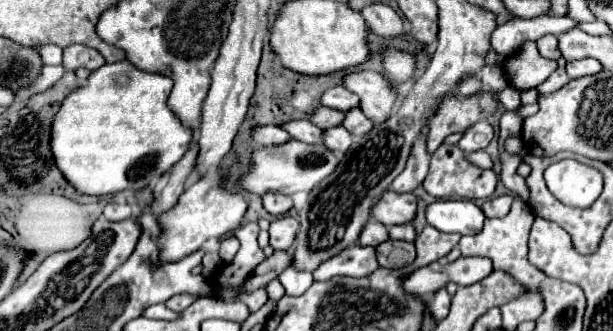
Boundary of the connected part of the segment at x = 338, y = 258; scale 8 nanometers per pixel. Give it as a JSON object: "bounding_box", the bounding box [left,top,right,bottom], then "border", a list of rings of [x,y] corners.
{"bounding_box":[314,245,378,281],"border":[[[352,245],[348,251],[342,251],[340,255],[334,255],[332,259],[324,261],[316,271],[314,279],[316,281],[330,281],[336,275],[342,277],[366,277],[378,269],[376,261],[376,249],[374,247],[362,247],[362,245]]]}

